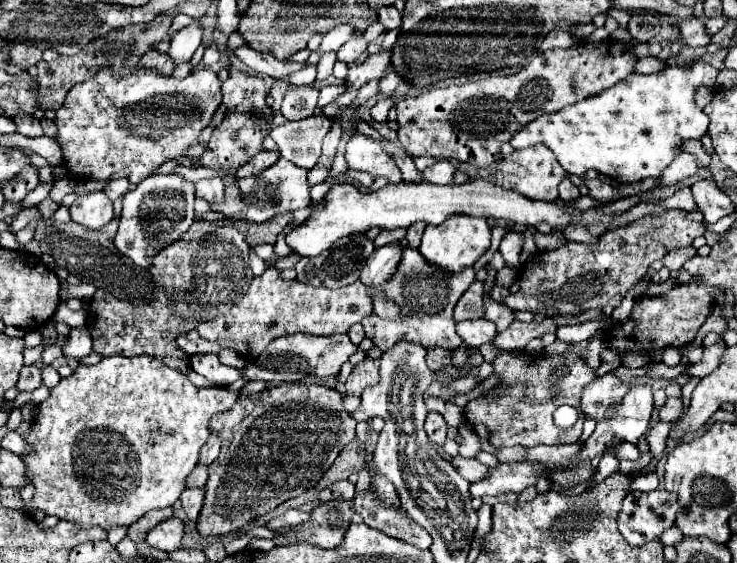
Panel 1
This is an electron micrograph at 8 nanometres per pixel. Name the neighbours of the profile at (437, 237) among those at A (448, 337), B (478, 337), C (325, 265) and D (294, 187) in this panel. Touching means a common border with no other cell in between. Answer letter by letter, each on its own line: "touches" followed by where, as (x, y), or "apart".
A: touches (440, 267)
B: apart
C: apart
D: apart

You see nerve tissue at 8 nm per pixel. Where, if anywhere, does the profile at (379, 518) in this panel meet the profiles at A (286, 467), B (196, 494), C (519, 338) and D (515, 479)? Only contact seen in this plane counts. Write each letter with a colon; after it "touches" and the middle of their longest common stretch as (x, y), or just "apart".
A: apart
B: apart
C: apart
D: apart

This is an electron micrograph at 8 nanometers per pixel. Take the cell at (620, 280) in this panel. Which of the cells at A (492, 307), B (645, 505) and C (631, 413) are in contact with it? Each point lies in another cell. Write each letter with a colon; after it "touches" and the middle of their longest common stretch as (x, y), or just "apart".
A: touches (508, 307)
B: apart
C: apart

